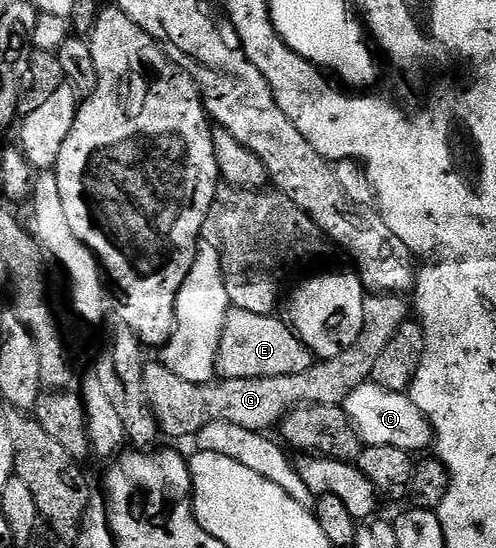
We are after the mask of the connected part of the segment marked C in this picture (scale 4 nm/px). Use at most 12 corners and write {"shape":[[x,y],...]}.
{"shape":[[366,382],[343,407],[362,445],[410,454],[433,425],[406,393]]}

